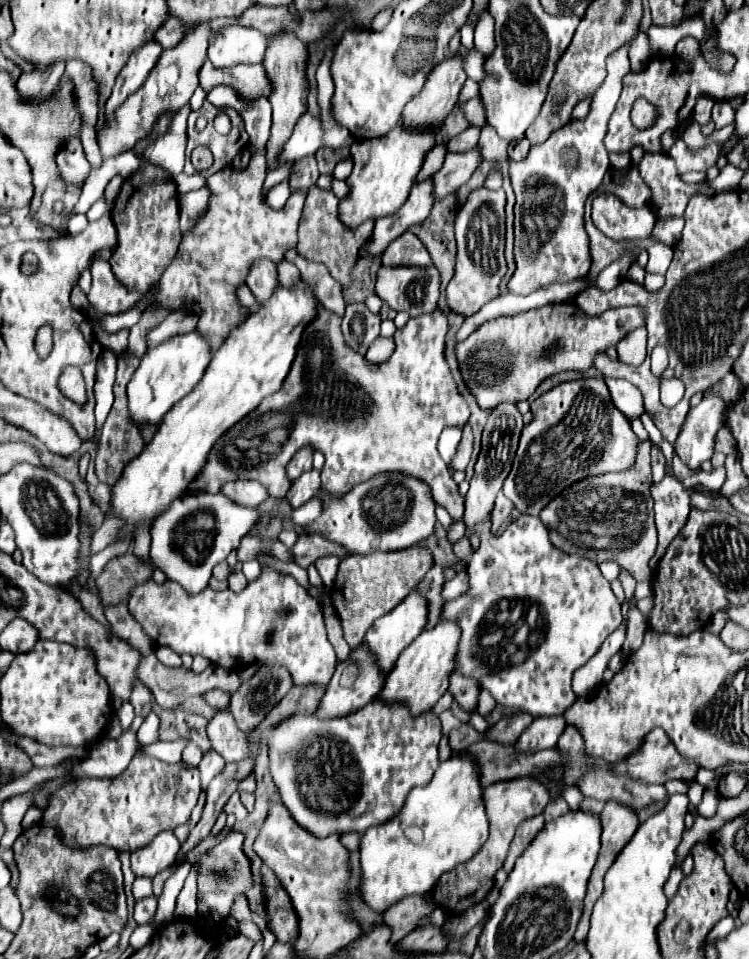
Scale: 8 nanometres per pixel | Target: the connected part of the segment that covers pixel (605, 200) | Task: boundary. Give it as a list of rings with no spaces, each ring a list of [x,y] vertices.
[[[600,192],[592,202],[592,220],[612,240],[636,240],[652,234],[656,216],[650,207],[633,209],[608,192]]]

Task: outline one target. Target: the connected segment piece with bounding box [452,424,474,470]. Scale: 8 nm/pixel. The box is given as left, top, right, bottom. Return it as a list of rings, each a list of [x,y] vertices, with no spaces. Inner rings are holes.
[[[466,424],[464,430],[462,430],[462,440],[458,444],[458,452],[454,456],[454,464],[452,464],[454,470],[464,470],[468,466],[468,460],[470,460],[470,454],[472,454],[472,440],[474,440],[472,430]]]

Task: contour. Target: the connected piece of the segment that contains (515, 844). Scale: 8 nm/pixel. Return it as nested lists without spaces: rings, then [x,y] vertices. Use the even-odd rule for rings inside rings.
[[[534,816],[534,818],[530,818],[530,820],[526,820],[526,822],[522,822],[522,824],[518,826],[516,836],[514,836],[514,840],[512,840],[512,846],[510,846],[510,852],[508,852],[506,860],[504,860],[504,870],[510,872],[510,870],[514,868],[516,858],[528,848],[528,844],[534,840],[534,836],[536,836],[542,828],[544,828],[544,818],[542,818],[542,816]]]

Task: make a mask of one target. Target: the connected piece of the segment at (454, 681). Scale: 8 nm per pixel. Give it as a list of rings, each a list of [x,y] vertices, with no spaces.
[[[452,674],[448,692],[454,696],[454,700],[460,704],[460,708],[464,712],[474,712],[478,708],[480,688],[478,688],[476,680],[470,680],[470,678],[460,676],[460,674]]]

